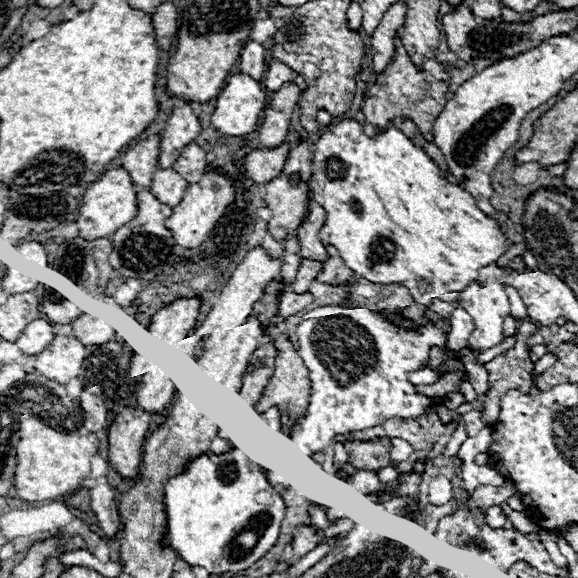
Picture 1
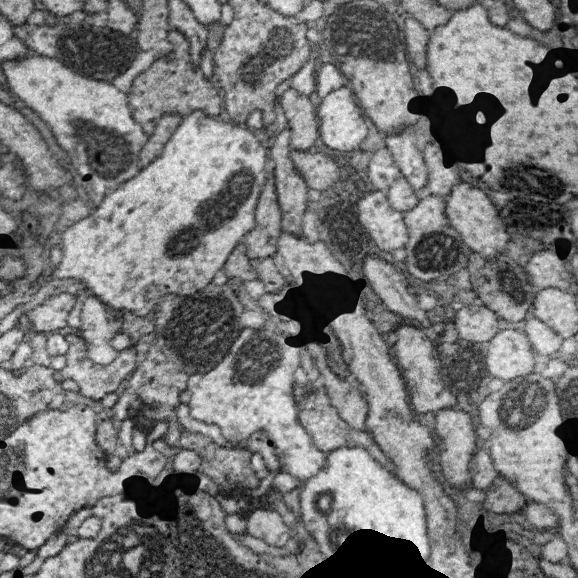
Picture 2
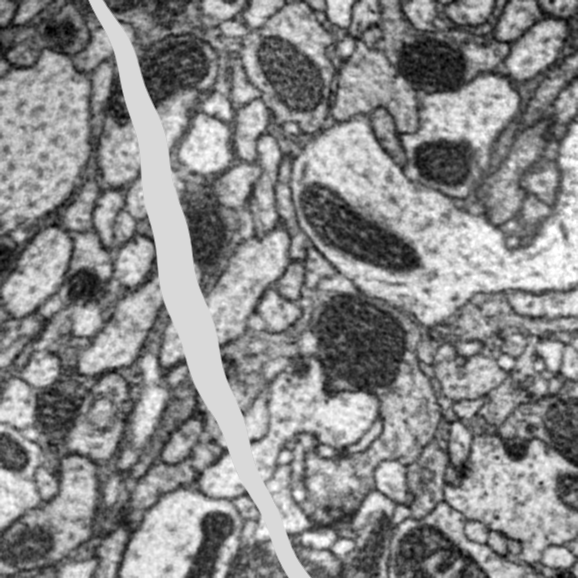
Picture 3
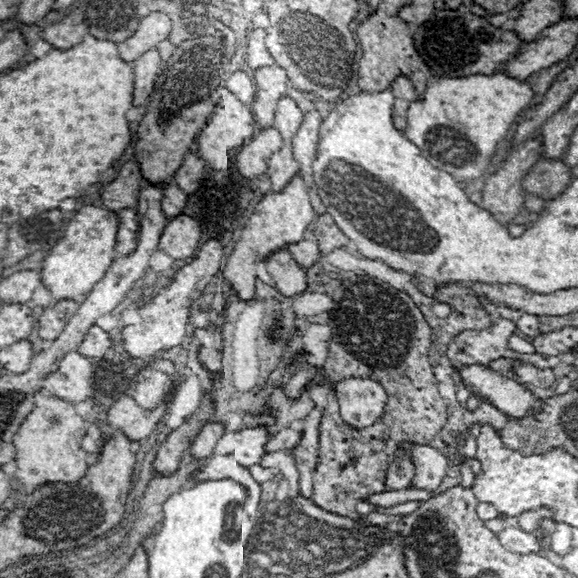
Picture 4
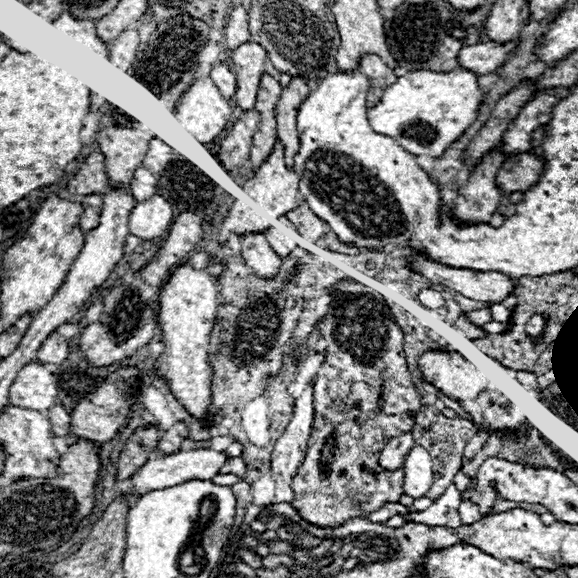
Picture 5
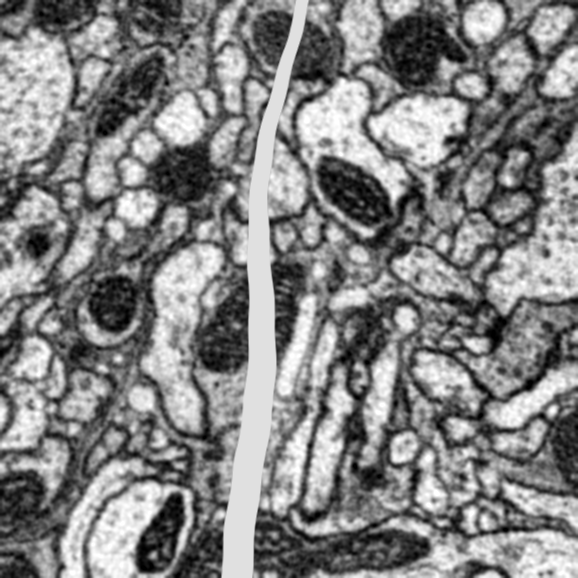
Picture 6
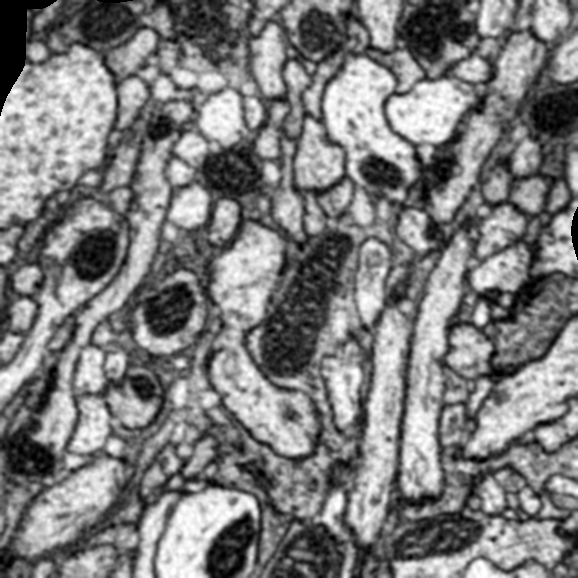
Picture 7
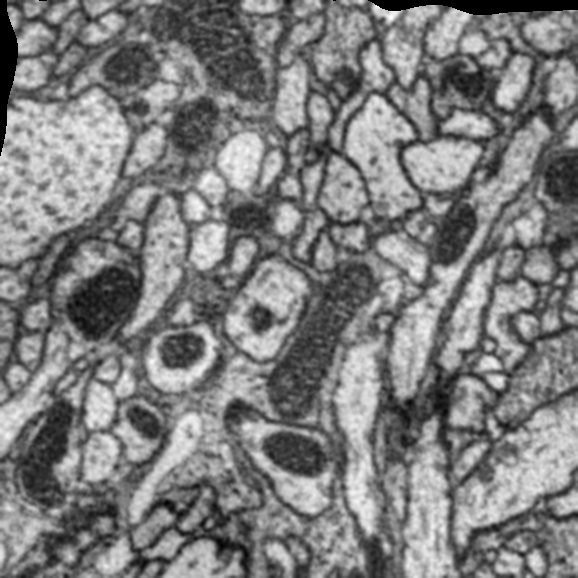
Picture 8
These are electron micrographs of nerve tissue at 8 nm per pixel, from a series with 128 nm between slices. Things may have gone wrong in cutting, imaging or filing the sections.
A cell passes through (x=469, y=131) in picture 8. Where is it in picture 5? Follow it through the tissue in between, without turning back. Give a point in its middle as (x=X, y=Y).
(x=484, y=58)

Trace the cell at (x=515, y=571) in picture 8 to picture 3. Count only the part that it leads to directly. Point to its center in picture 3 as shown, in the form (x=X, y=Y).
(x=391, y=477)

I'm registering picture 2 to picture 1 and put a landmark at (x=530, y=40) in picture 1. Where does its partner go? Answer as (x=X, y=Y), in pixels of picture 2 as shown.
(x=42, y=44)

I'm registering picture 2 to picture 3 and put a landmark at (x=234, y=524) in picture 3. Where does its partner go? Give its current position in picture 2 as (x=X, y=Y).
(x=314, y=498)

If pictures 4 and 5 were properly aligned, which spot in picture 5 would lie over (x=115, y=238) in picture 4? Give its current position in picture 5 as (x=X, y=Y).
(x=89, y=225)

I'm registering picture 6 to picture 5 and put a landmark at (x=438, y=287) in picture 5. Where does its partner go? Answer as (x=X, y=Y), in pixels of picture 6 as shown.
(x=440, y=306)

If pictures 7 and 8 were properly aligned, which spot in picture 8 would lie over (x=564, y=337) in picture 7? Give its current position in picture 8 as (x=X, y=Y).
(x=577, y=397)

